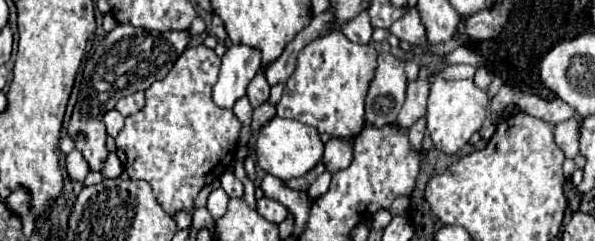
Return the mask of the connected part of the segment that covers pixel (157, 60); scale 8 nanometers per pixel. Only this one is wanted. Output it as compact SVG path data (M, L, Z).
M119 25L113 29L103 43L97 47L93 57L87 61L83 71L83 83L79 85L77 105L73 109L67 133L75 143L75 149L83 153L91 171L103 171L103 163L107 159L105 149L105 125L103 115L115 107L115 103L135 91L145 91L153 81L165 77L177 57L189 43L187 31L167 31L167 33L149 33L145 29L137 29L131 25Z

